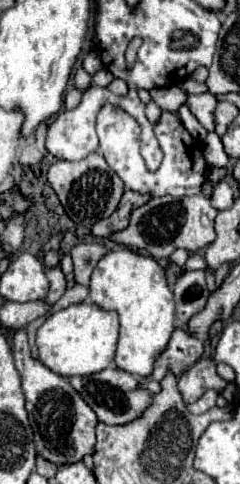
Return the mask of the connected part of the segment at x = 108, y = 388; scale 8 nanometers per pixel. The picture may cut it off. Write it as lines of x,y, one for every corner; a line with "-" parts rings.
102,369
100,373
88,375
88,377
70,377
68,379
74,391
92,407
92,411
98,415
100,421
108,425
124,425
124,421
132,421
144,413
148,407
148,401
152,399
152,393
140,389
142,379
122,371
122,369

